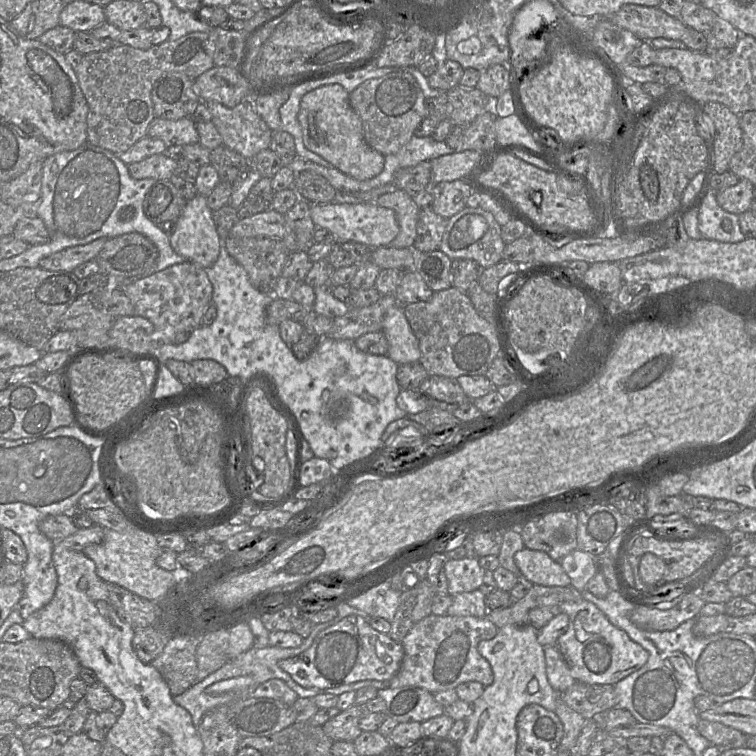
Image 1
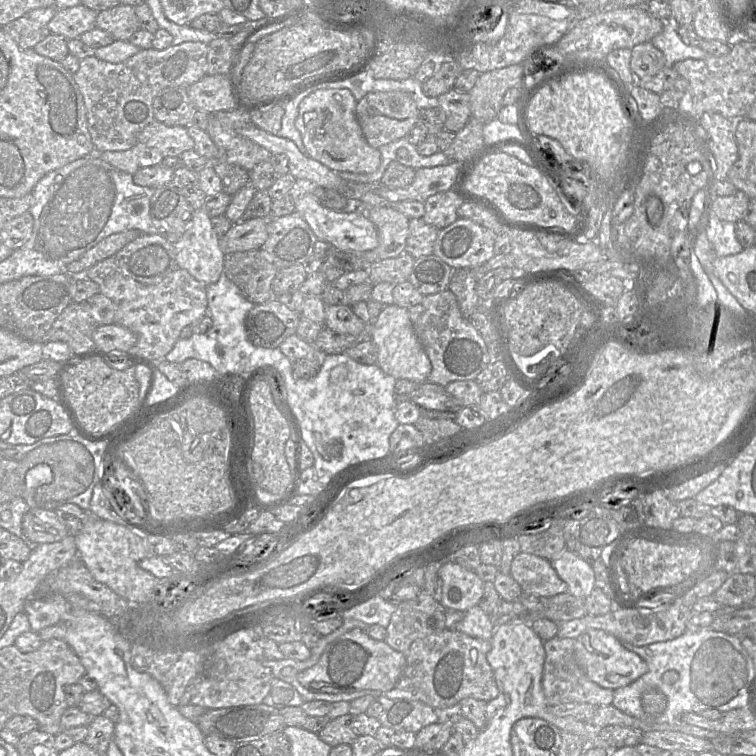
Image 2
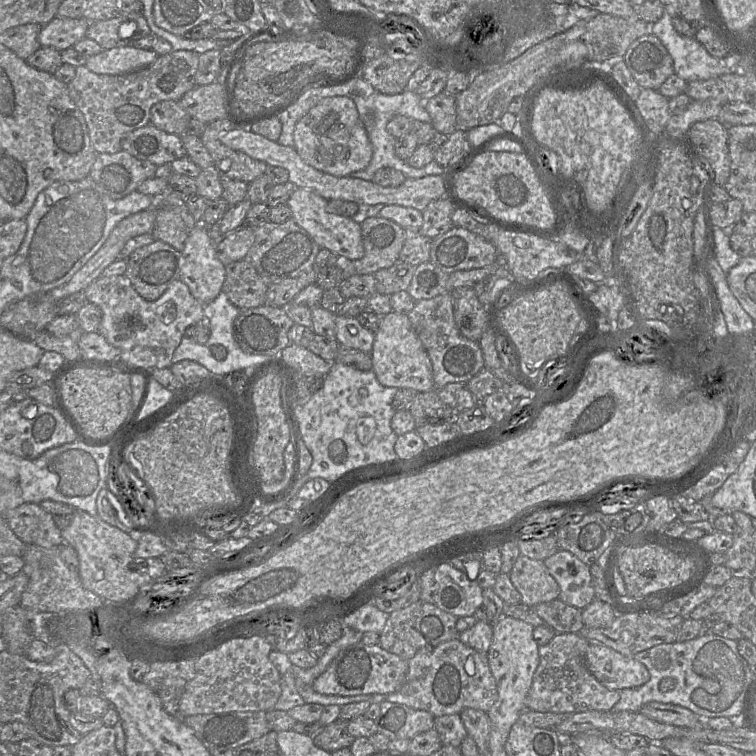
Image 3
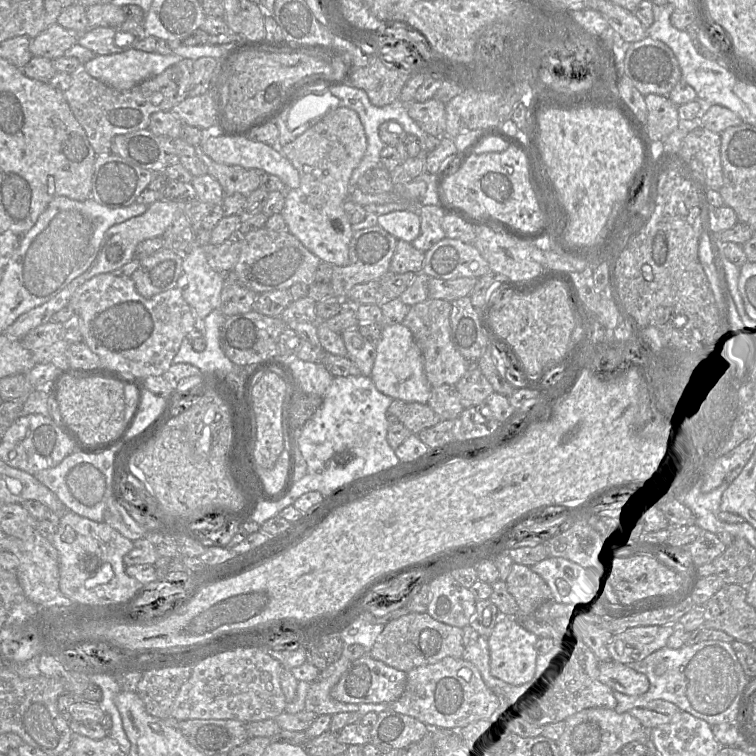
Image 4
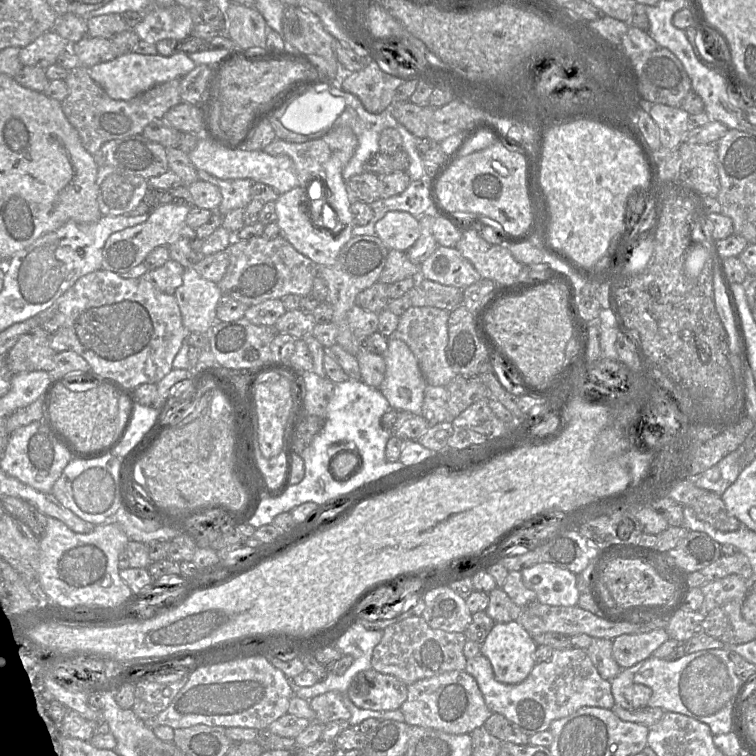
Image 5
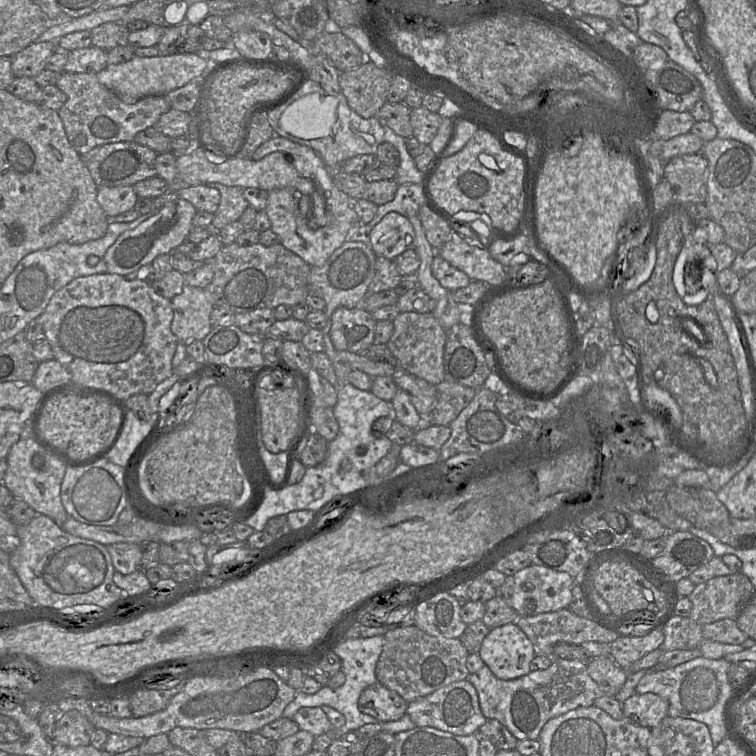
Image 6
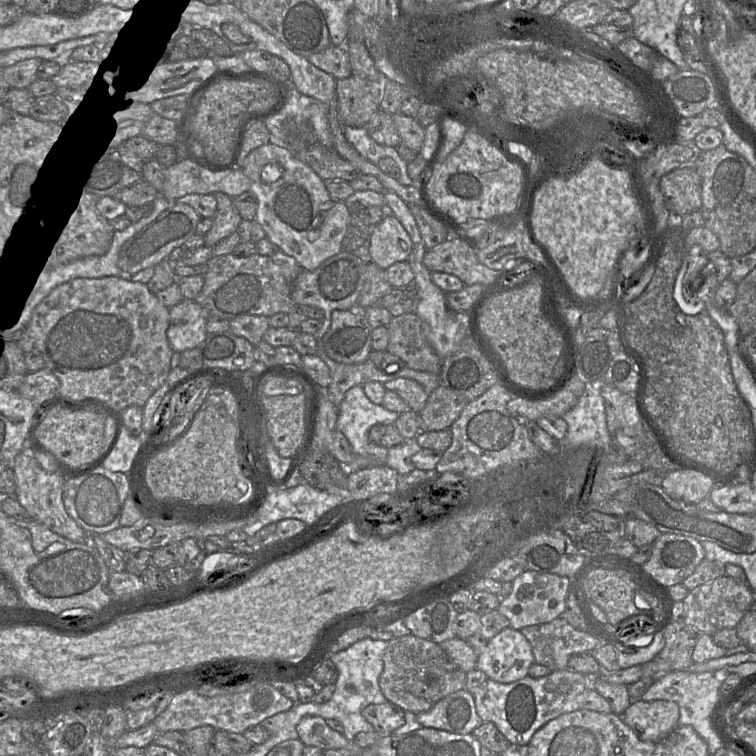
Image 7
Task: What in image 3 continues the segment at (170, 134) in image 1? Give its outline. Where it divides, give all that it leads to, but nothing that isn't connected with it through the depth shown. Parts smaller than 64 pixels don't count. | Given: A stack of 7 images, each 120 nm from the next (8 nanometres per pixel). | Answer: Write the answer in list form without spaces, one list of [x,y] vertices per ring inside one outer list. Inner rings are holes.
[[[153,124],[127,133],[121,140],[122,150],[139,160],[160,166],[186,156],[182,137],[158,129]]]

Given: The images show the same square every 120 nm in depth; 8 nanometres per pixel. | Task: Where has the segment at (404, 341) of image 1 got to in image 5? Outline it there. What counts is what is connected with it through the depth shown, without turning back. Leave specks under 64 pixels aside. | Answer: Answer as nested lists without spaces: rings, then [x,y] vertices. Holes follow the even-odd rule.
[[[386,337],[385,377],[378,388],[390,407],[421,415],[427,386],[418,361],[408,345],[400,339]]]

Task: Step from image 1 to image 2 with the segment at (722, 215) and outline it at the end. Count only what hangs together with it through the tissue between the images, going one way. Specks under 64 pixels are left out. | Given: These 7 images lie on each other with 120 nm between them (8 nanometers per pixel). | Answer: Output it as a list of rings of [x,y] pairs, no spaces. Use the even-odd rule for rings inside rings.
[[[712,206],[710,209],[706,235],[717,257],[740,253],[744,248],[736,237],[736,223],[719,219],[712,211]]]

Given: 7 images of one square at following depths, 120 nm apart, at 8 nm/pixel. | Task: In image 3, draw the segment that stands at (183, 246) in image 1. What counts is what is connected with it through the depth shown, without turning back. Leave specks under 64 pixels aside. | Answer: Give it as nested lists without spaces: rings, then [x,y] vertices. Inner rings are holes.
[[[199,222],[180,252],[179,279],[204,305],[219,295],[225,277],[226,267],[217,255],[216,244],[209,236],[208,226]]]

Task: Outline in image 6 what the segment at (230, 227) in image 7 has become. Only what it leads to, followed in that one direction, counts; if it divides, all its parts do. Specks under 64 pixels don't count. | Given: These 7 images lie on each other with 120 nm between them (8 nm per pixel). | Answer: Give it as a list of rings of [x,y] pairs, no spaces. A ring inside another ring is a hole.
[[[208,183],[205,185],[217,189],[220,193],[219,206],[211,223],[212,231],[219,231],[227,224],[239,220],[249,206],[243,195],[243,188],[225,186],[220,183]]]

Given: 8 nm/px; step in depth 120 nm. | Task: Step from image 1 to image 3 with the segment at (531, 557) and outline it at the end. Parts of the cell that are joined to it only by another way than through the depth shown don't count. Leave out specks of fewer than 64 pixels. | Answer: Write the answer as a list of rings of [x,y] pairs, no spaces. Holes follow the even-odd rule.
[[[520,554],[509,578],[521,595],[521,602],[528,606],[559,598],[560,587],[541,560]]]

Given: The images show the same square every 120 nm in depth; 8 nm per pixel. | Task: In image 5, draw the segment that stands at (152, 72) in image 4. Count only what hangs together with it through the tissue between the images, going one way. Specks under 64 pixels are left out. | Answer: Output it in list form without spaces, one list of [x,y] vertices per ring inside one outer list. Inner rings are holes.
[[[131,52],[117,56],[110,61],[96,64],[88,68],[88,73],[109,97],[115,100],[127,101],[158,84],[181,79],[195,66],[196,64],[185,52],[174,52],[168,57],[158,53],[155,55],[143,55]]]

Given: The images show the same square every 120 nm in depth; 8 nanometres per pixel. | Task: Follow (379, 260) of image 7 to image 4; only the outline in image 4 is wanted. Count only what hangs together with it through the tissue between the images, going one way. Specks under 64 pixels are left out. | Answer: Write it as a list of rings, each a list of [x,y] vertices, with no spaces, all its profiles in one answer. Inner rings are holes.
[[[396,210],[378,217],[378,224],[398,240],[412,242],[420,233],[420,215],[416,210]]]

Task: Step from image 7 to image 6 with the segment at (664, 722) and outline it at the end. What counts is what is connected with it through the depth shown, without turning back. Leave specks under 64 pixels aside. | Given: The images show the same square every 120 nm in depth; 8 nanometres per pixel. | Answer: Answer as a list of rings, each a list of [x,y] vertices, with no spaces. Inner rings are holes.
[[[634,693],[622,703],[624,719],[647,728],[654,728],[668,716],[669,703],[657,694]]]

